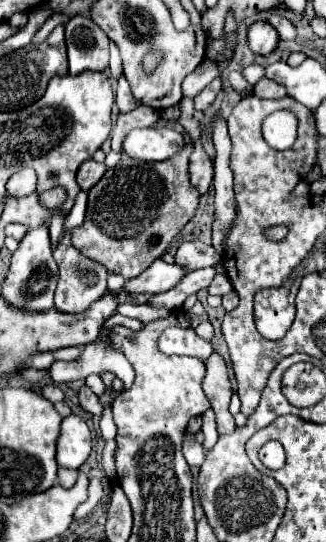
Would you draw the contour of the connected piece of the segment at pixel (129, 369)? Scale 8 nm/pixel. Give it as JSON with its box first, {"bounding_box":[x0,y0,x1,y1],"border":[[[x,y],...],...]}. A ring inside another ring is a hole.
{"bounding_box":[49,330,133,388],"border":[[[101,330],[95,342],[89,342],[81,348],[81,356],[71,362],[53,362],[49,368],[51,380],[55,384],[65,384],[71,380],[85,378],[89,374],[103,374],[113,372],[117,378],[123,380],[125,388],[133,384],[133,366],[127,362],[127,358],[117,350],[111,342],[113,330]]]}

